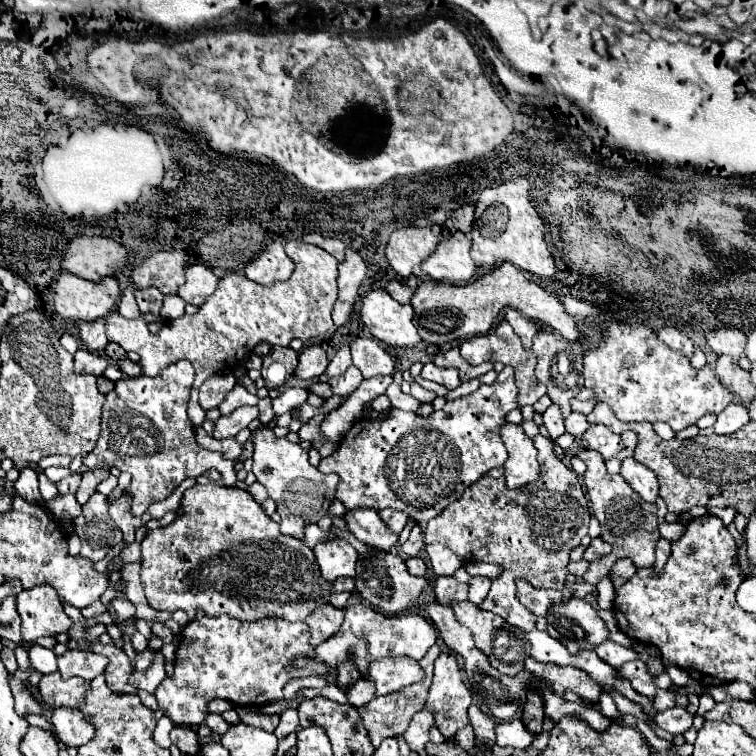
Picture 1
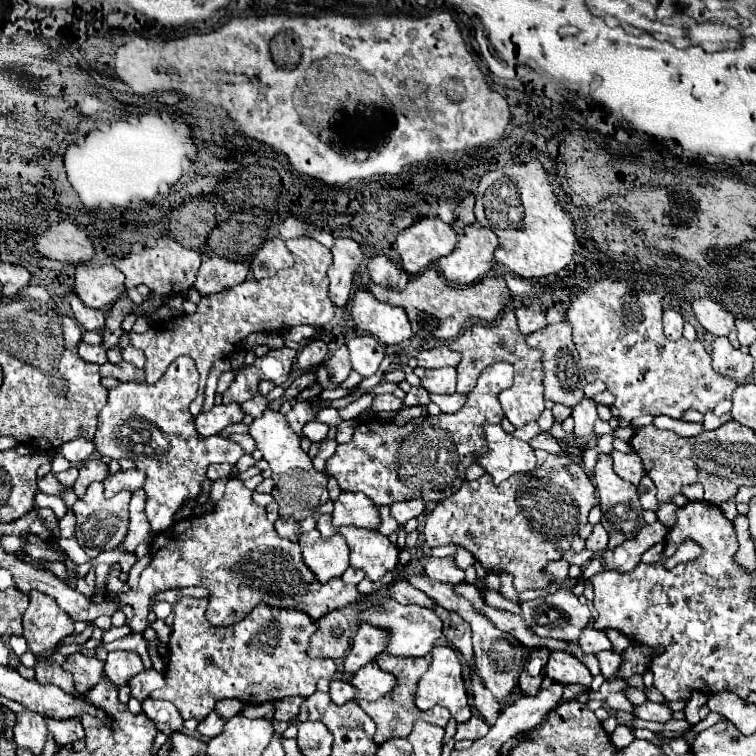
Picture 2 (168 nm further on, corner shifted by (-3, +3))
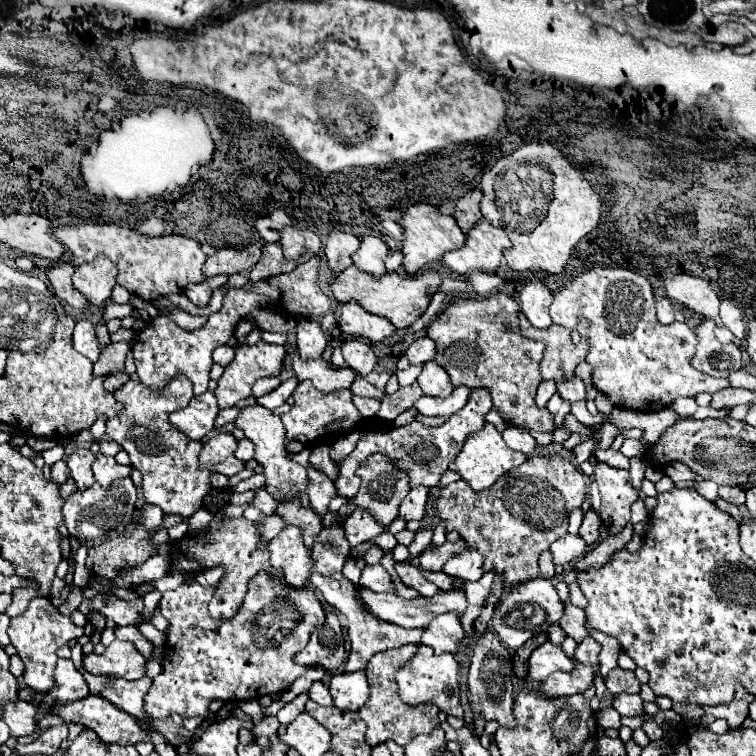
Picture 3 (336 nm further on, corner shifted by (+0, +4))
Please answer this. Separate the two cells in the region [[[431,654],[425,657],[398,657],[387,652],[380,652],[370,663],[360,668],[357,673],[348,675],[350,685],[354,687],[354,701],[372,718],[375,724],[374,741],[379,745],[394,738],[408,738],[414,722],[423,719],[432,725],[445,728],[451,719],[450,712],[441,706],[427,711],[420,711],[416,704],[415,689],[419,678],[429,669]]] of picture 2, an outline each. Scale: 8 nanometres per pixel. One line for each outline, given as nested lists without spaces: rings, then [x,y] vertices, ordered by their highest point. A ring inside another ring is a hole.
[[[380,652],[373,660],[378,667],[386,670],[386,673],[395,675],[395,680],[397,681],[396,688],[381,697],[381,699],[374,702],[358,702],[360,708],[374,721],[375,733],[373,738],[378,745],[394,738],[408,738],[408,734],[412,732],[414,722],[419,721],[419,719],[423,719],[423,721],[427,721],[432,725],[446,727],[448,720],[451,719],[450,712],[446,708],[435,706],[435,708],[427,711],[420,711],[414,703],[417,683],[420,676],[429,669],[431,654],[425,657],[398,657],[387,652]]]
[[[370,661],[360,668],[357,673],[348,675],[350,685],[354,687],[354,701],[374,702],[381,699],[392,689],[396,688],[395,675],[386,673],[375,664],[375,661]]]

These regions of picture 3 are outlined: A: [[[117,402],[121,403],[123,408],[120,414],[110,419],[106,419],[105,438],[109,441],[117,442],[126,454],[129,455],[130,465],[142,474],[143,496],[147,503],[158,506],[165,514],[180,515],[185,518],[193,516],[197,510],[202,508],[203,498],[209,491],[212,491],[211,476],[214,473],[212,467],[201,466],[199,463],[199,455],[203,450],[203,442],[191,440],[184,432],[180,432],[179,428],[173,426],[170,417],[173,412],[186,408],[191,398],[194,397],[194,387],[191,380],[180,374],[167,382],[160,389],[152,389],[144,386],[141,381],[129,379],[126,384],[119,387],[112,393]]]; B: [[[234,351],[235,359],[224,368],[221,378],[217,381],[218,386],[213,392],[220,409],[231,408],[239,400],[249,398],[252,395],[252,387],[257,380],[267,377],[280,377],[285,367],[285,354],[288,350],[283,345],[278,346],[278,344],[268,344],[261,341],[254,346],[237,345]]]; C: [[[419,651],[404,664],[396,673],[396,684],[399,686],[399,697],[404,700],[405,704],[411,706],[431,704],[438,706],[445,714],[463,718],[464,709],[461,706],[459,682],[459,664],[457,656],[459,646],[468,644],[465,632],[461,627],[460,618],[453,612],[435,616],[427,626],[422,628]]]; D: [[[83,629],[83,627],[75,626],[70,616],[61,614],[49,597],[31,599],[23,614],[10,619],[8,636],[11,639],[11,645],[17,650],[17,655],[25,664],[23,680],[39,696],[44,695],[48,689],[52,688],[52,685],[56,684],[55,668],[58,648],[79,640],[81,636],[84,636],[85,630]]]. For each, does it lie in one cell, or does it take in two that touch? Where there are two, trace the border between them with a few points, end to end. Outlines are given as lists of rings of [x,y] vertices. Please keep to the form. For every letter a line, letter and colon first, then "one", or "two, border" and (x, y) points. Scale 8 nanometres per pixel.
A: one
B: one
C: two, border (420, 645), (426, 644), (438, 654), (448, 651), (456, 656)
D: one

